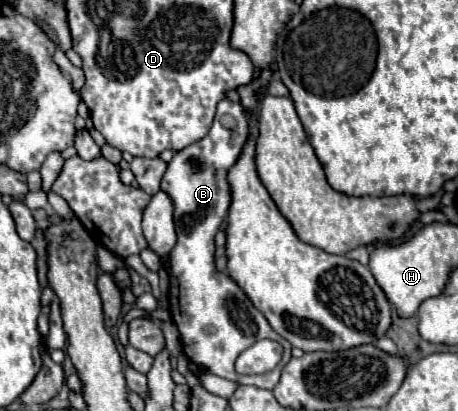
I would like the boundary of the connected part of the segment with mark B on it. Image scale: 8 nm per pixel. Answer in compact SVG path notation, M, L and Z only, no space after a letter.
M223 99L217 105L215 121L209 133L199 143L177 151L167 165L161 189L173 199L177 229L177 245L169 253L169 313L181 333L181 345L187 359L207 373L237 383L241 383L241 377L235 373L237 357L255 341L277 341L283 347L281 363L269 373L251 377L251 383L263 389L273 389L279 383L285 363L289 363L291 359L291 343L271 329L263 313L253 307L249 297L229 275L215 269L213 261L213 237L225 221L227 207L231 203L225 175L227 169L239 159L241 149L247 141L247 133L249 119L243 107L239 103Z

